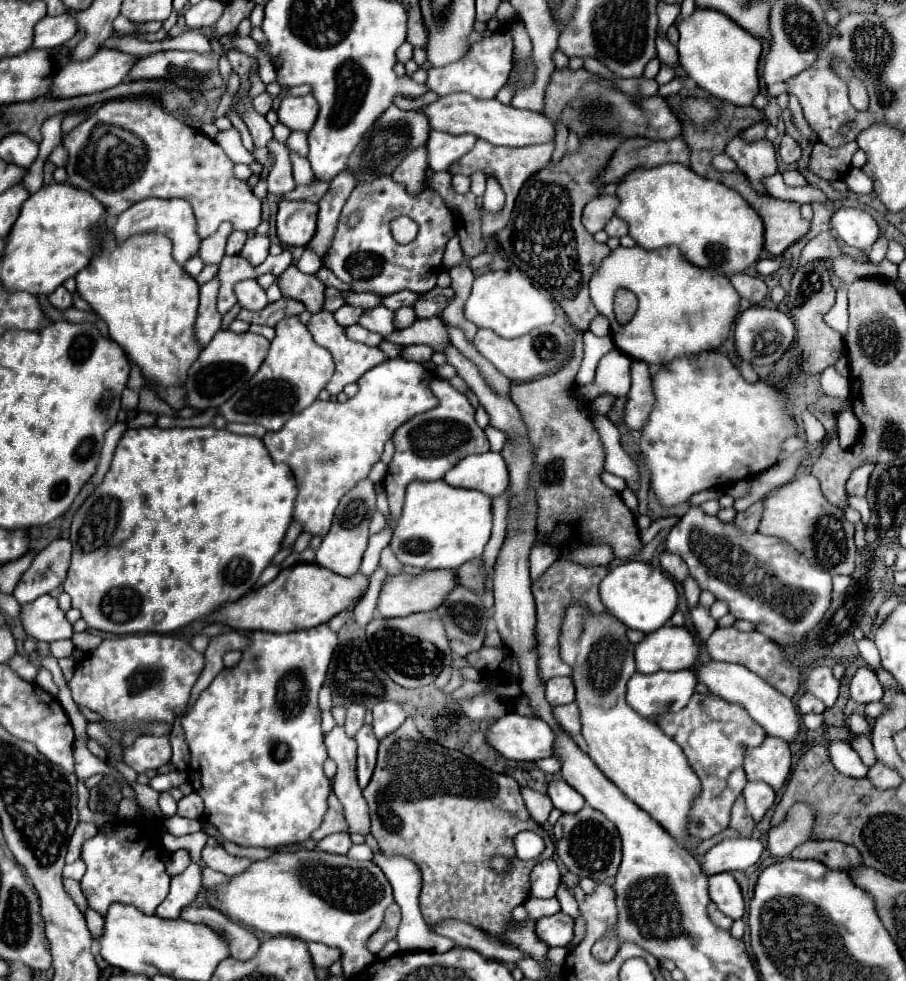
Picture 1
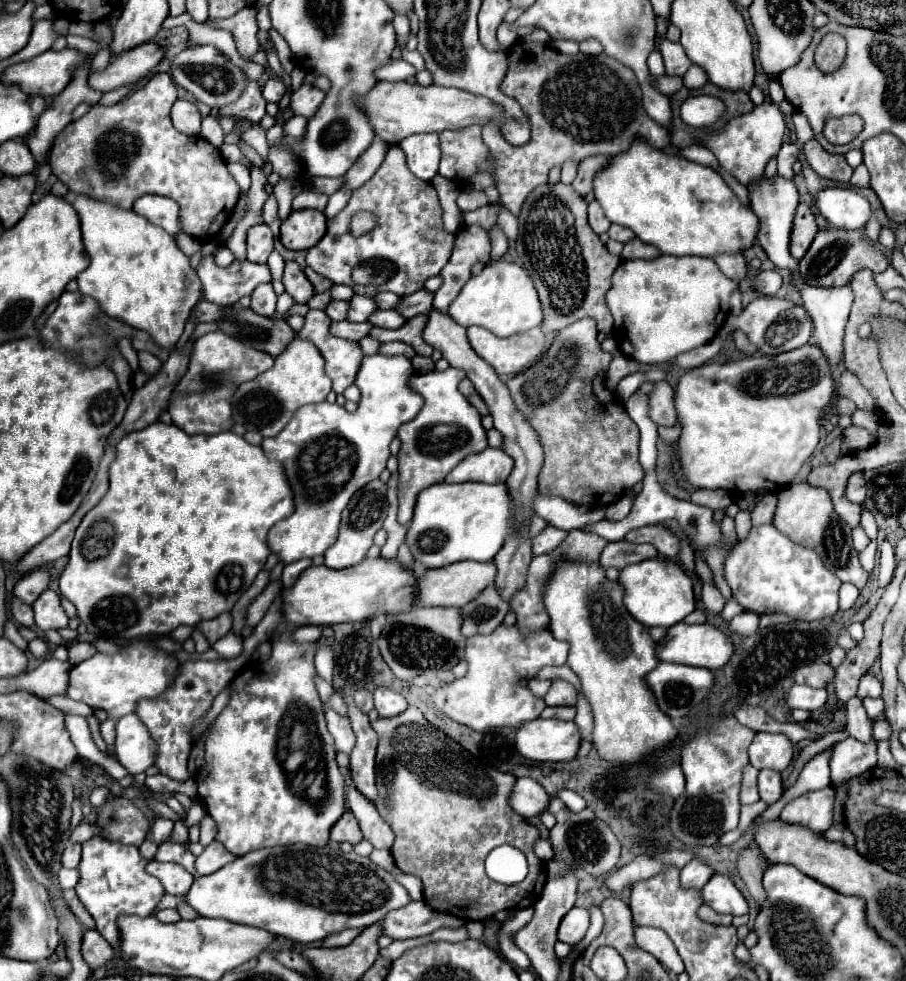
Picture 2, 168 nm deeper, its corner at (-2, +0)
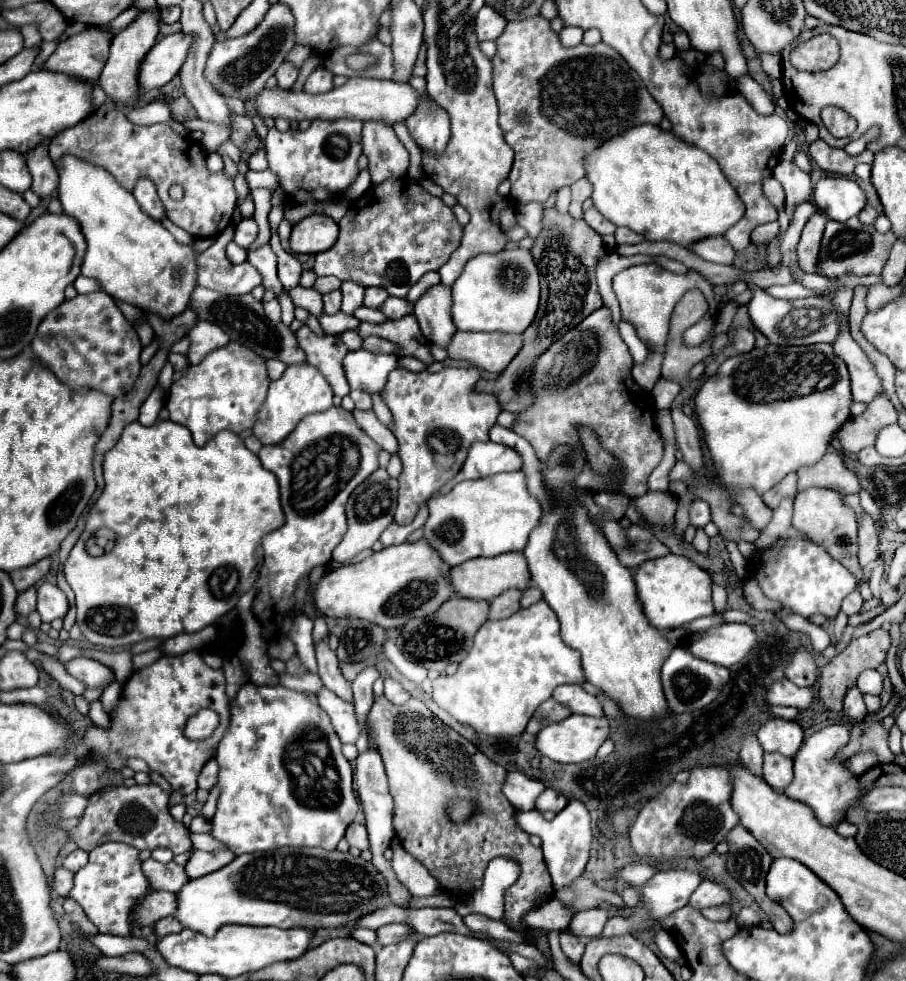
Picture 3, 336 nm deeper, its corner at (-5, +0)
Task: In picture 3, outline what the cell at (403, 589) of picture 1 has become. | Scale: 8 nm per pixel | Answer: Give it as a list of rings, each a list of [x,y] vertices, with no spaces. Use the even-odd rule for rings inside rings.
[[[508,552],[508,554],[494,556],[494,558],[472,558],[460,566],[450,568],[450,584],[460,598],[492,600],[498,594],[502,594],[504,590],[528,588],[530,586],[530,572],[528,572],[528,564],[526,564],[524,554]]]

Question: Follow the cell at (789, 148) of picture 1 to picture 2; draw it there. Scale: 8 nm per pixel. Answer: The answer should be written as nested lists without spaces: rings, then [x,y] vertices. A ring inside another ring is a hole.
[[[783,144],[779,154],[777,154],[777,174],[785,180],[793,180],[793,164],[797,162],[799,156],[799,148],[795,144]]]

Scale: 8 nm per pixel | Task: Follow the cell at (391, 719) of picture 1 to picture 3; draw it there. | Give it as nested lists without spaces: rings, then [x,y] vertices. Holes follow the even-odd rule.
[[[386,678],[386,680],[384,680],[384,696],[386,696],[392,704],[396,704],[396,706],[406,704],[406,702],[410,700],[410,694],[408,694],[396,680],[392,680],[392,678]]]

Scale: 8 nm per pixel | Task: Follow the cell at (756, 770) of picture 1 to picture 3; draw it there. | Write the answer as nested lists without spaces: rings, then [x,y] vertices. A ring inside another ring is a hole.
[[[774,718],[762,724],[756,736],[764,752],[778,752],[782,756],[792,758],[798,752],[798,748],[802,746],[804,732],[798,722]]]

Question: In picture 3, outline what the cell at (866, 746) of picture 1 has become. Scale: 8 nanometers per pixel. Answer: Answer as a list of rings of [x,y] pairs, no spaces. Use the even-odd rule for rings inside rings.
[[[856,686],[850,688],[848,694],[846,694],[846,698],[844,698],[844,714],[850,716],[850,718],[856,720],[856,722],[864,720],[866,714],[868,714],[866,704],[864,704],[864,700],[862,700],[862,692],[860,692]]]

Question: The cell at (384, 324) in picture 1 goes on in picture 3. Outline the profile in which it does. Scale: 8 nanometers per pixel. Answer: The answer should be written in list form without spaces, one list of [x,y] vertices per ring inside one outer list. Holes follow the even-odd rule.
[[[342,282],[342,312],[352,316],[364,304],[364,288],[354,282]]]

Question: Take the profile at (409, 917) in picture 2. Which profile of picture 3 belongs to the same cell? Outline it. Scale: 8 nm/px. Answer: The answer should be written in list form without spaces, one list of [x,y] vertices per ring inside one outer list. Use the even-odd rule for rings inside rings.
[[[388,924],[384,928],[378,928],[376,934],[378,934],[378,944],[388,946],[412,936],[412,928],[408,924]]]

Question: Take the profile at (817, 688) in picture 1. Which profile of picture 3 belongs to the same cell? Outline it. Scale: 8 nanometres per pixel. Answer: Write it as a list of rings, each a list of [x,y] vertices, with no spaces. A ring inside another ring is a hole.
[[[796,652],[792,662],[786,666],[786,678],[798,686],[812,686],[818,678],[818,668],[812,654]]]

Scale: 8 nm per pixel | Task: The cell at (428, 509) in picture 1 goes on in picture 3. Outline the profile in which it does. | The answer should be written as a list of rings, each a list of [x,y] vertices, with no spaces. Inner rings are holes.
[[[524,472],[496,474],[480,480],[456,484],[448,494],[436,494],[428,500],[428,520],[424,540],[450,564],[462,564],[478,556],[498,556],[504,552],[522,552],[532,528],[542,518],[542,508],[526,490]]]

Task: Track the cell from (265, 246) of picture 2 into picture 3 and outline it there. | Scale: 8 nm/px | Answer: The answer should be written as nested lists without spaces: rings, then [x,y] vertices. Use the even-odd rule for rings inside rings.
[[[246,218],[246,220],[240,220],[236,224],[236,236],[234,236],[234,242],[242,248],[250,248],[250,244],[256,240],[258,236],[258,224],[254,222],[254,218]]]

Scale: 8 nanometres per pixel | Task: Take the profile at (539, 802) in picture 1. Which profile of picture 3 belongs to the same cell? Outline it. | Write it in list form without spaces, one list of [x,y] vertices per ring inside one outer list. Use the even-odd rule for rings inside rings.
[[[508,772],[502,792],[516,810],[532,810],[540,792],[544,792],[544,784],[522,772]]]

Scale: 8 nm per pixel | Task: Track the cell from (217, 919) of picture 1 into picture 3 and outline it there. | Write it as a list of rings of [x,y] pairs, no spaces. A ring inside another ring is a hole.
[[[150,892],[140,906],[136,908],[136,922],[140,926],[148,926],[158,922],[164,916],[170,916],[176,912],[176,894],[172,892]]]

